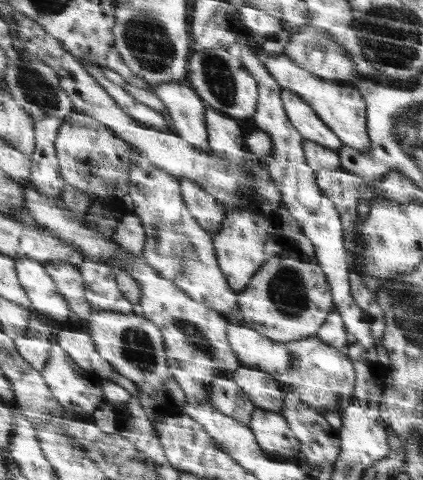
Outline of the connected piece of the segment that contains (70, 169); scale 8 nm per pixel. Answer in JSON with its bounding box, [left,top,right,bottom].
[55,111,135,202]

